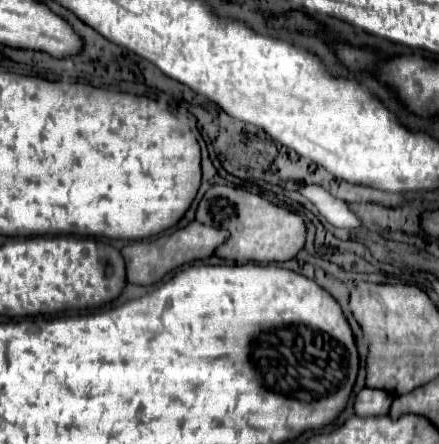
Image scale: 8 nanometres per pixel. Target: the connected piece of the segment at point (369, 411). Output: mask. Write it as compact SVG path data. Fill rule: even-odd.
M364 388L354 404L354 410L358 416L386 416L390 412L390 406L394 402L394 396L376 390L376 388Z

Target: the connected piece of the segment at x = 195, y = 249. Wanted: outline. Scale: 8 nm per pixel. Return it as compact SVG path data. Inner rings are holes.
M192 222L182 230L176 230L172 234L164 234L158 240L152 242L132 242L122 248L122 256L126 260L128 268L128 282L140 284L140 286L152 286L160 282L168 272L176 270L182 264L188 264L192 260L204 260L214 254L214 250L228 240L228 232L222 228L208 228L206 224ZM204 256L204 258L202 258Z

